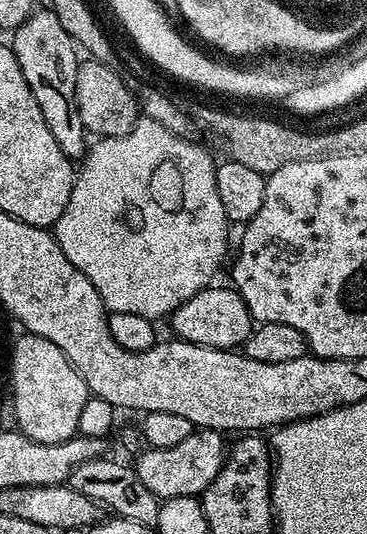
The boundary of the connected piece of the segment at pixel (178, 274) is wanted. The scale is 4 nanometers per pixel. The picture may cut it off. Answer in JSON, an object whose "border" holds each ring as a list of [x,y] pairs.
{"border":[[[137,118],[136,124],[130,129],[130,133],[119,135],[118,137],[97,138],[89,146],[83,160],[84,168],[75,172],[71,182],[72,192],[70,201],[66,201],[66,209],[62,209],[62,217],[58,217],[54,234],[62,253],[70,257],[70,265],[78,269],[98,289],[98,297],[102,297],[105,308],[109,312],[118,313],[138,313],[138,317],[146,317],[153,321],[160,321],[160,318],[171,316],[182,304],[194,293],[198,293],[202,288],[209,286],[216,275],[216,270],[220,267],[220,262],[224,259],[224,254],[228,251],[228,228],[230,222],[226,215],[226,210],[222,207],[221,198],[218,195],[218,187],[215,184],[215,173],[217,164],[208,156],[208,151],[204,147],[199,147],[196,143],[191,143],[191,138],[170,133],[170,129],[158,125],[158,121]]]}

